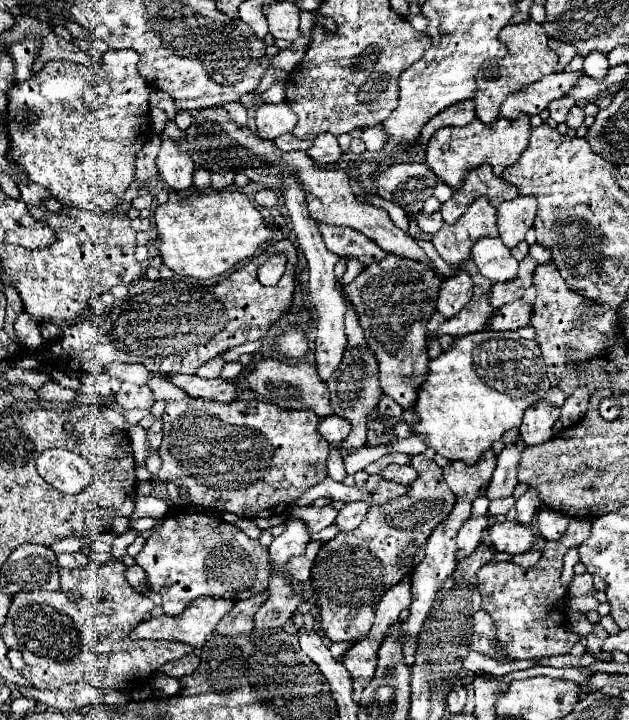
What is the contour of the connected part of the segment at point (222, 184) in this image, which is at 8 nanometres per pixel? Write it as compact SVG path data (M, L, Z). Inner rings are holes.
M213 174L213 184L211 184L211 188L213 190L225 190L225 188L231 188L233 186L233 180L235 180L235 176L233 174Z

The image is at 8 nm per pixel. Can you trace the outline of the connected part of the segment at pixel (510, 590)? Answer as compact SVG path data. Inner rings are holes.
M569 518L569 528L563 538L547 541L541 560L531 568L519 568L513 562L489 562L477 572L481 608L493 618L497 636L495 650L503 652L509 660L533 660L543 656L567 654L579 634L569 630L567 622L567 586L561 584L563 556L569 548L577 548L589 536L591 522ZM523 626L523 632L517 632Z

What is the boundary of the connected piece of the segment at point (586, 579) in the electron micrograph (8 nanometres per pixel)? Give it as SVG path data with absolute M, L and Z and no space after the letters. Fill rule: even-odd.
M579 574L579 576L573 576L571 586L569 586L569 594L571 594L571 596L587 596L587 594L595 594L597 598L601 598L601 602L605 602L603 596L601 596L603 592L595 592L591 574Z

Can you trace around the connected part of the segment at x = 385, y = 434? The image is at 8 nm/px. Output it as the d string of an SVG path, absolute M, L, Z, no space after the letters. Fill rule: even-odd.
M377 408L371 410L371 420L367 422L369 434L367 434L367 444L365 446L379 446L379 444L393 444L395 436L395 426L399 420L395 418L383 418L377 414Z

